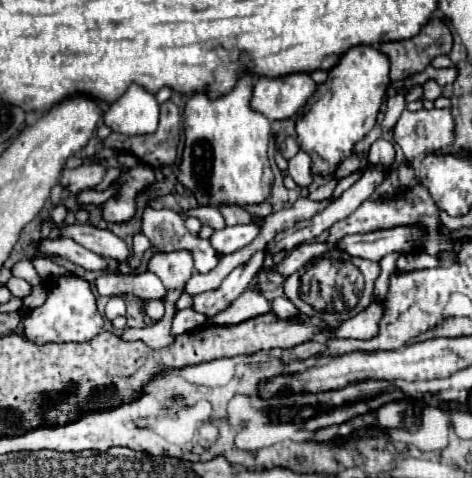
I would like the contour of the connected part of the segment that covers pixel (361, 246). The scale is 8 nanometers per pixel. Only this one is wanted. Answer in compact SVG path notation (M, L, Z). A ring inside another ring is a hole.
M395 227L381 229L375 233L347 235L339 241L339 249L347 251L351 257L363 257L369 261L381 261L389 253L413 251L419 244L423 230L416 227Z

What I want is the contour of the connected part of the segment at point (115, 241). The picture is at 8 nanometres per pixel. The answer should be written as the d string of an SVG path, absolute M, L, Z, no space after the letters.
M63 225L63 237L69 237L73 241L77 241L79 245L115 259L119 263L125 263L131 257L131 251L127 247L127 243L123 239L119 239L117 235L113 235L109 229L97 229L91 225Z

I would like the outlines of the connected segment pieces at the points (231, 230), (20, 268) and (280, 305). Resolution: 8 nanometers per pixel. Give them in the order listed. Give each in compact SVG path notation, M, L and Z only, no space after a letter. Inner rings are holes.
M231 225L225 229L213 231L209 243L213 243L213 249L219 255L227 255L227 253L233 253L233 251L241 249L243 245L251 243L259 231L261 229L257 225Z
M21 259L21 261L17 261L17 263L13 265L11 273L13 273L13 277L21 277L21 279L25 279L25 281L31 283L33 287L37 287L37 285L41 283L41 279L39 279L39 275L37 275L37 271L33 269L33 265L31 265L29 259Z
M277 297L277 299L273 299L271 303L273 303L273 313L275 313L279 319L297 319L299 311L297 311L297 307L295 307L289 299Z

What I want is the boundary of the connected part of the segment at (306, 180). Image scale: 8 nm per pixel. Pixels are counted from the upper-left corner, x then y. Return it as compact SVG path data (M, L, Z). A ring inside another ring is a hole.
M299 151L293 159L289 159L289 175L301 187L307 187L313 181L311 157L305 151Z

